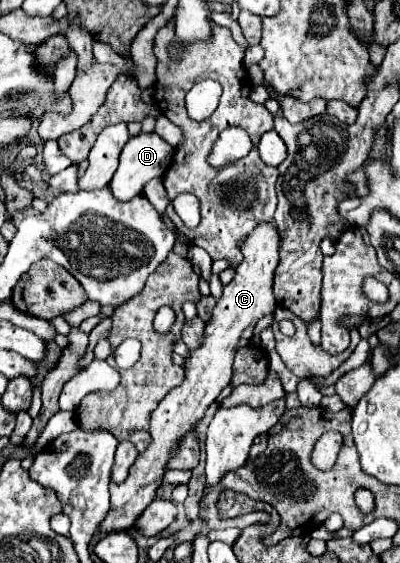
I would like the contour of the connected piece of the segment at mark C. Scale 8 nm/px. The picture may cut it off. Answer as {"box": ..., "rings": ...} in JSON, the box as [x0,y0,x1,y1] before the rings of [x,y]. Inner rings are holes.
{"box":[99,223,281,533],"rings":[[[261,223],[259,227],[255,227],[255,231],[241,245],[245,259],[239,267],[235,267],[233,281],[223,287],[223,295],[211,311],[211,321],[205,323],[203,343],[187,357],[183,357],[185,377],[181,385],[173,387],[151,413],[151,445],[143,453],[139,453],[137,461],[129,469],[129,477],[123,483],[109,483],[111,507],[105,515],[105,521],[101,521],[99,525],[101,533],[127,531],[135,523],[143,509],[155,499],[157,489],[163,483],[167,461],[171,459],[173,449],[183,441],[189,431],[195,429],[195,425],[203,419],[205,411],[217,399],[223,387],[231,383],[235,351],[251,341],[255,323],[263,315],[275,311],[277,301],[273,297],[273,273],[279,263],[279,245],[281,237],[273,223]]]}

